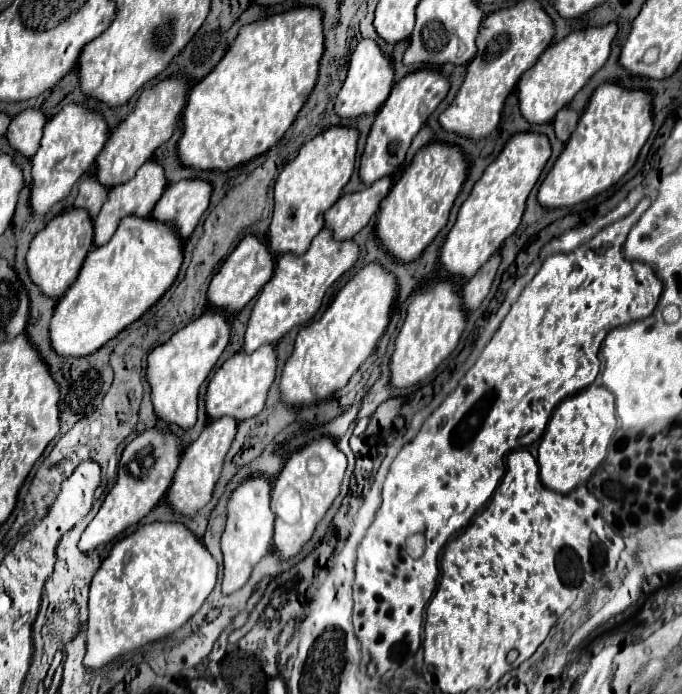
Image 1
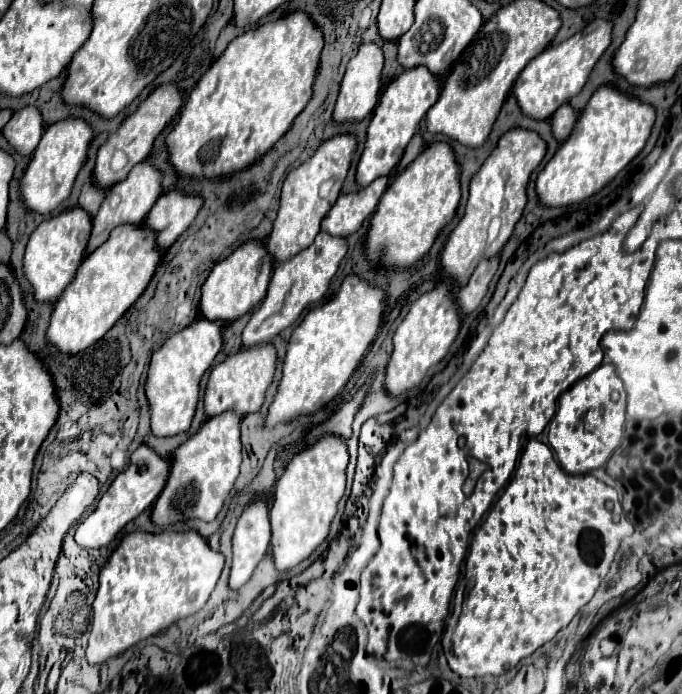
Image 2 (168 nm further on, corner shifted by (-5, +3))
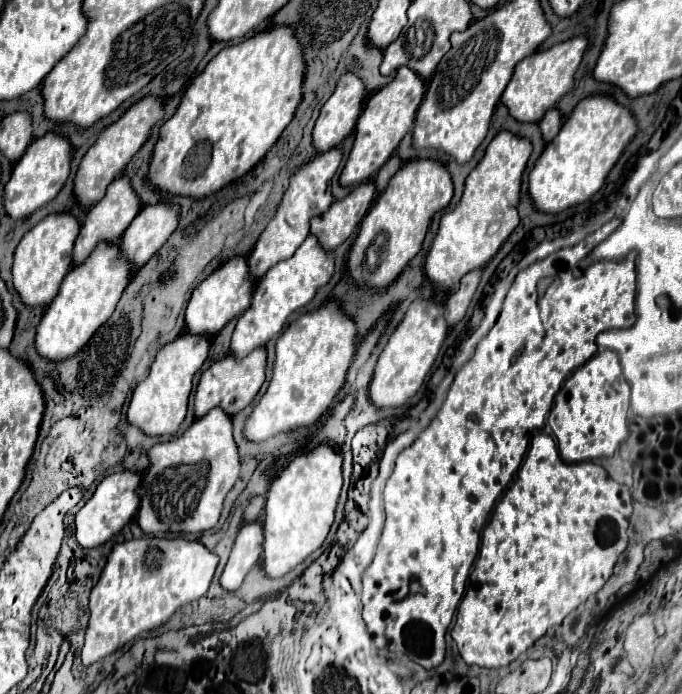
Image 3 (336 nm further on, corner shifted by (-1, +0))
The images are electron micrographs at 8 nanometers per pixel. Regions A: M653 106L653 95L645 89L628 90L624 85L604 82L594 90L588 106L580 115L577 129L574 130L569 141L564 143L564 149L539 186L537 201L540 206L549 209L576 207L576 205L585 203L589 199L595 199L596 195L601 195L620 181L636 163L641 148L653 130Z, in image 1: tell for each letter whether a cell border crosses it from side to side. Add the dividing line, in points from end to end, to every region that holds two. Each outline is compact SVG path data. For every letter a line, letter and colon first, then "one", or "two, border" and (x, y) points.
A: one

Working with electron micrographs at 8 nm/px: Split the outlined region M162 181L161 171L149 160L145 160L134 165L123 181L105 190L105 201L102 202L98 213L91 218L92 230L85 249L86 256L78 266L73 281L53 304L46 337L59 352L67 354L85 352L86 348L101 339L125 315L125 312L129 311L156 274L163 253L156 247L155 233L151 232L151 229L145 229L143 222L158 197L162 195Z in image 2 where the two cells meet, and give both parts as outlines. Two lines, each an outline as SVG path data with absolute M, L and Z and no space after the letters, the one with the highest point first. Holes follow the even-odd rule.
M145 160L138 165L134 165L123 181L119 181L119 183L105 190L105 201L102 202L98 213L95 213L95 216L91 218L92 230L85 249L86 254L92 253L99 245L105 243L111 231L119 225L143 224L146 215L148 215L158 197L162 195L162 181L161 171L149 160Z
M143 224L114 228L107 241L86 254L73 281L53 304L46 337L59 352L85 352L125 315L149 285L161 263L162 252L155 244L155 233Z

